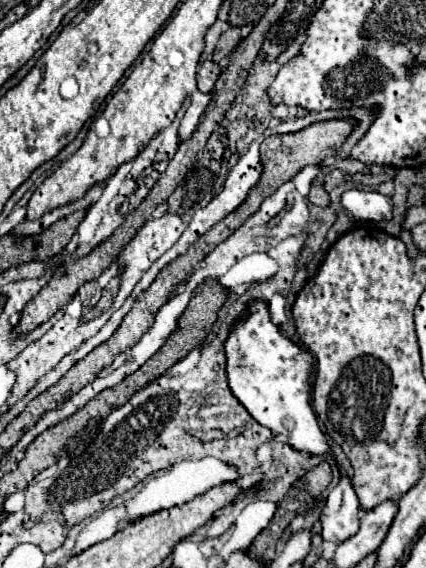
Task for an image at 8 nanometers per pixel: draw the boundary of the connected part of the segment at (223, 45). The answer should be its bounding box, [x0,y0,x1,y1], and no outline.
[213,26,241,64]

